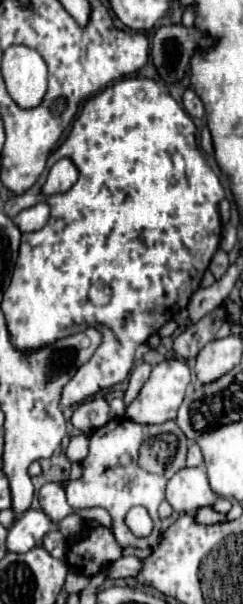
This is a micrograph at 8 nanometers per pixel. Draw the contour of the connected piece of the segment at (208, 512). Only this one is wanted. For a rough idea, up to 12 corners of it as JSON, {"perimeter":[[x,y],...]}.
{"perimeter":[[210,507],[196,511],[194,519],[204,525],[222,523],[226,515]]}

